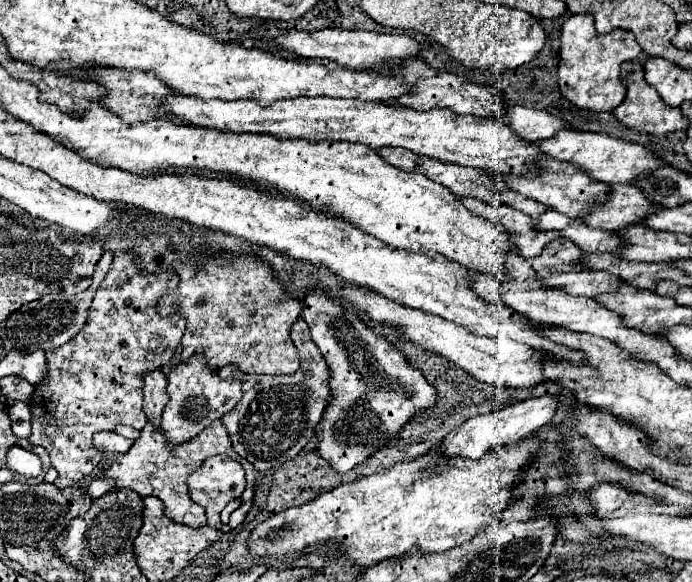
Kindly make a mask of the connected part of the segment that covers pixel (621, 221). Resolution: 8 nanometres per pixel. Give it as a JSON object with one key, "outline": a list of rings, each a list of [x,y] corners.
{"outline":[[[613,184],[611,196],[603,208],[595,208],[591,216],[583,216],[583,224],[591,228],[617,230],[629,224],[639,224],[639,220],[653,210],[653,202],[647,200],[637,186],[631,184]]]}

